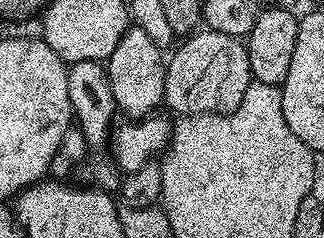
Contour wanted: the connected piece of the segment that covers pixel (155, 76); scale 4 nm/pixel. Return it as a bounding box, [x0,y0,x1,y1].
[105,26,166,121]

